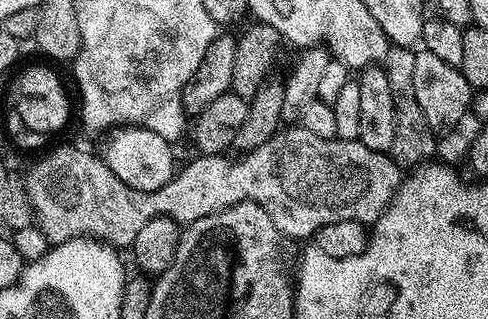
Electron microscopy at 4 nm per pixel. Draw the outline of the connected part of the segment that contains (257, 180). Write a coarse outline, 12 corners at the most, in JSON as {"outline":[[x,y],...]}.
{"outline":[[283,127],[135,192],[54,148],[24,176],[51,245],[115,249],[256,202],[283,236],[373,225],[404,176],[356,140]]}

